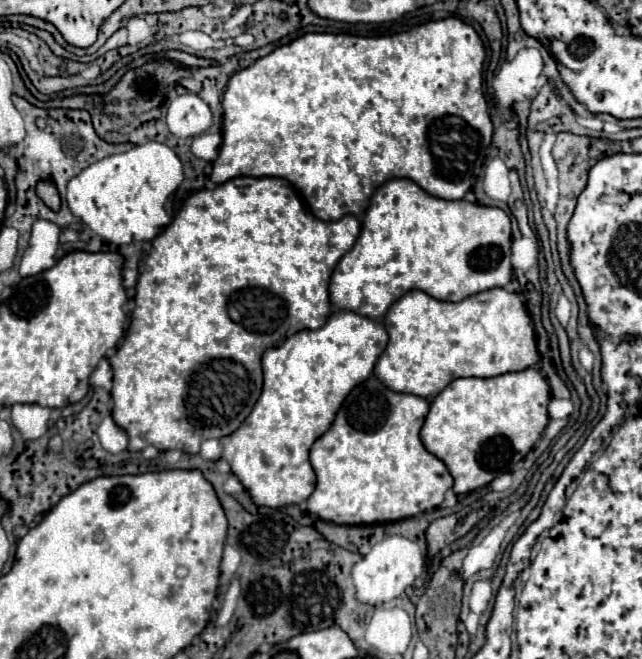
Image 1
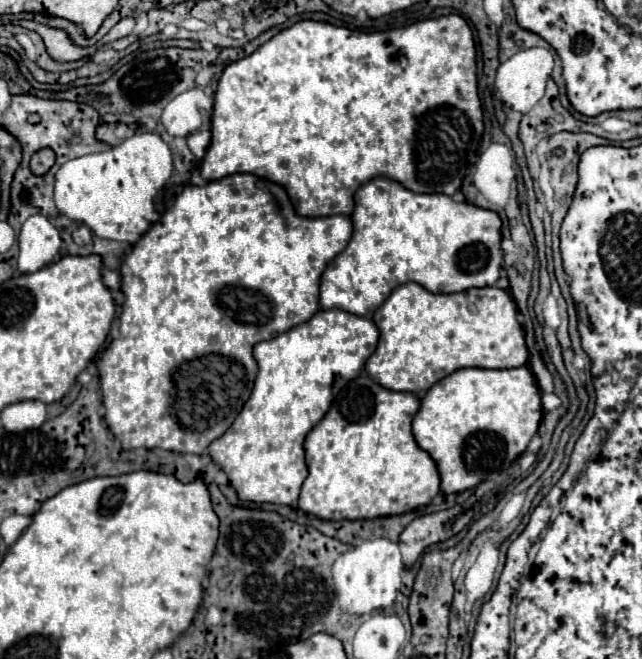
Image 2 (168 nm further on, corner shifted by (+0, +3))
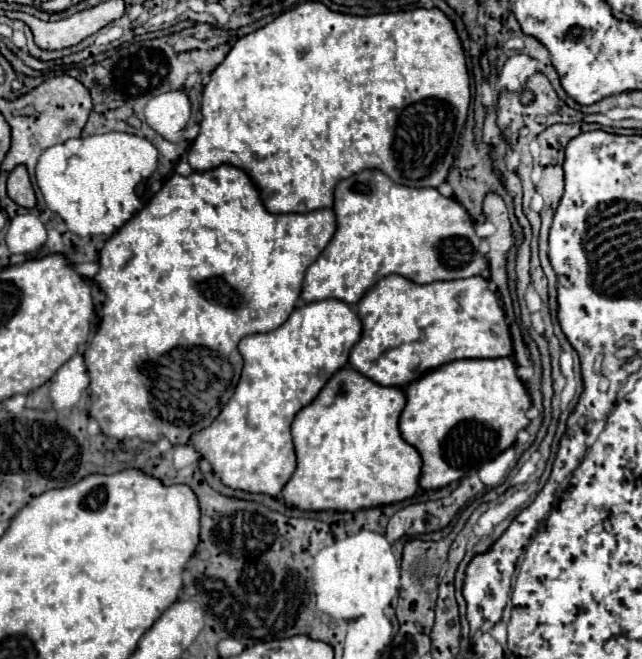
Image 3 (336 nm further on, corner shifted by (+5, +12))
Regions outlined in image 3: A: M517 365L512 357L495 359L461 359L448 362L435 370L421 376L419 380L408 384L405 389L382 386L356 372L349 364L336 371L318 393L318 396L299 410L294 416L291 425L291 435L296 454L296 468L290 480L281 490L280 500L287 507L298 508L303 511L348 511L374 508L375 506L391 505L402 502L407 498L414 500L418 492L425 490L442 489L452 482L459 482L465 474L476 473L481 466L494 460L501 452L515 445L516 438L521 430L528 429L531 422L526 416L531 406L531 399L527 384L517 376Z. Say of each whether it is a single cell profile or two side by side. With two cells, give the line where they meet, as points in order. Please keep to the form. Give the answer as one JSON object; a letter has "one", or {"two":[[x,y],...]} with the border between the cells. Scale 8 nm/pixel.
{"A":{"two":[[404,390],[405,405],[399,414],[397,428],[421,458],[417,477],[420,490]]}}

